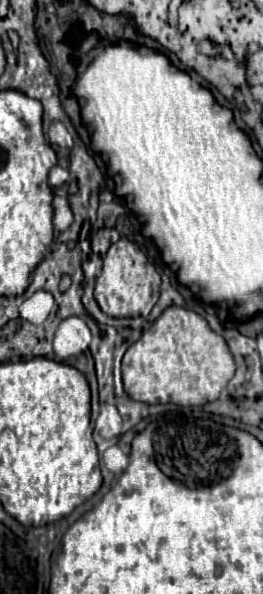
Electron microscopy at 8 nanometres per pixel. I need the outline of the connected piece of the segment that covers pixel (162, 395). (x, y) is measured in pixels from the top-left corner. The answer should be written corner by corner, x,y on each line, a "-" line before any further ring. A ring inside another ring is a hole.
178,306
166,308
122,358
124,390
144,404
200,406
212,402
226,388
234,370
234,358
224,338
212,332
202,316

